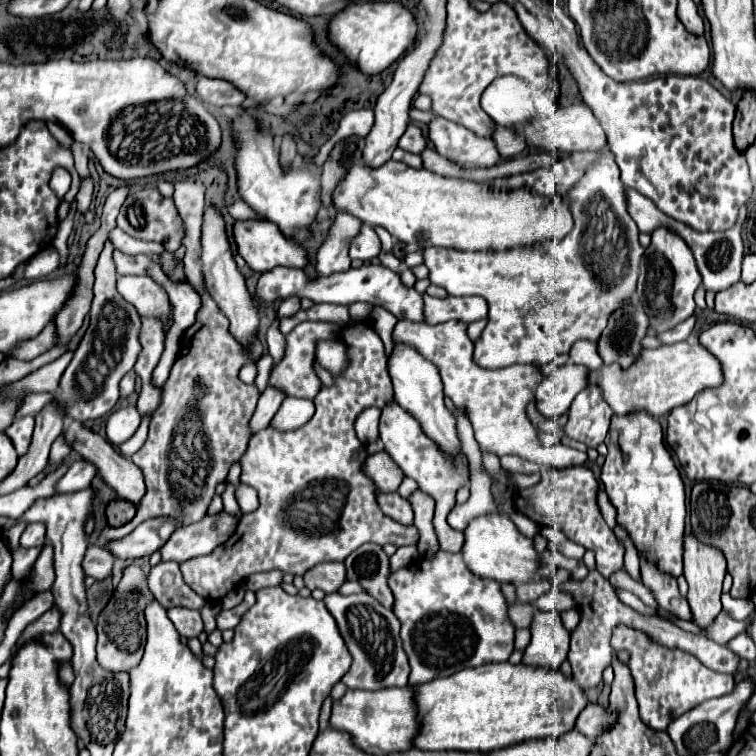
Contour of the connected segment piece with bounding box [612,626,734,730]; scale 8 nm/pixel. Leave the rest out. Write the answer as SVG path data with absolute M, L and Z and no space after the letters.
M618 626L614 630L612 648L616 652L620 650L630 652L630 660L626 662L626 666L630 668L630 674L634 678L636 698L640 704L640 718L652 730L666 730L666 726L672 720L686 714L694 706L702 704L704 700L730 694L730 690L734 688L734 678L730 674L712 672L706 666L702 666L698 658L682 650L670 650L664 646L656 646L654 642L648 640L644 632L628 628L628 626Z

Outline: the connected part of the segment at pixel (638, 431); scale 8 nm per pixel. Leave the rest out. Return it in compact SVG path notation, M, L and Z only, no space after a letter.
M646 412L612 416L606 436L608 456L600 480L610 504L616 508L616 522L632 538L638 556L646 556L664 574L683 575L682 536L684 536L684 482L666 450L660 424Z

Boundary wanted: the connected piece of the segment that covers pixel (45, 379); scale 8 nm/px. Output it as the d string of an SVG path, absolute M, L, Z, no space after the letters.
M68 350L66 354L62 354L52 364L46 364L40 370L24 376L24 380L14 384L14 394L16 392L28 392L28 390L32 390L32 392L56 392L60 376L64 374L72 356L74 356L74 352Z

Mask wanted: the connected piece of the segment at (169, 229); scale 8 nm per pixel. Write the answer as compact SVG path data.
M142 188L132 192L118 214L118 228L138 240L154 240L166 246L166 250L174 252L180 248L184 238L184 222L172 202L172 198L164 198L156 188Z

